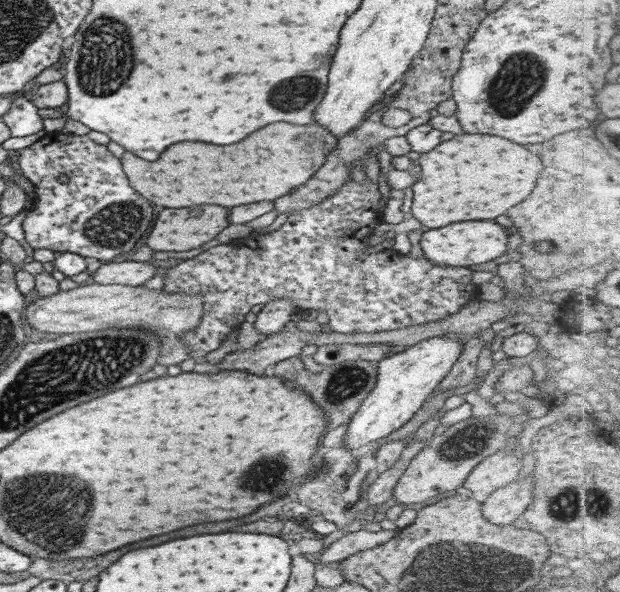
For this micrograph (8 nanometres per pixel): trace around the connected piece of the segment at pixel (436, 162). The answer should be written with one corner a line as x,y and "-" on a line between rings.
475,133
455,135
422,153
415,163
419,163
421,177
411,185
410,215
427,229
437,229
451,221
495,219
529,195
541,171
539,159
527,149
501,137

